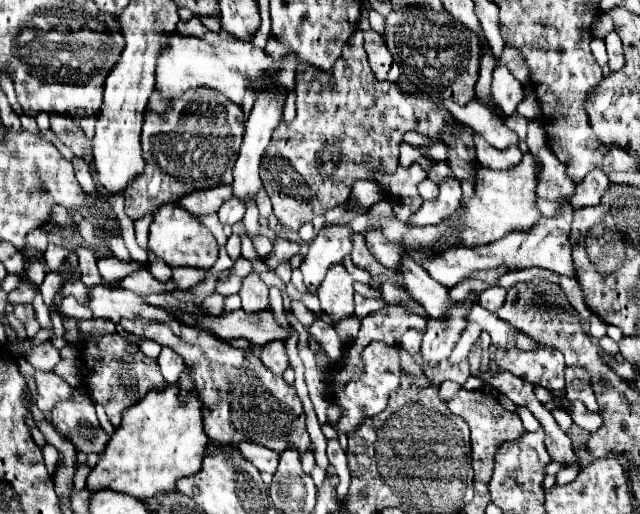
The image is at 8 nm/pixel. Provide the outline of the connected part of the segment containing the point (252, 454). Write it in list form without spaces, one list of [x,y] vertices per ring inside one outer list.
[[[242,441],[240,451],[258,467],[258,471],[276,473],[276,467],[278,467],[278,453],[276,451],[264,447],[264,445],[258,445],[258,443],[250,443],[250,441]]]

